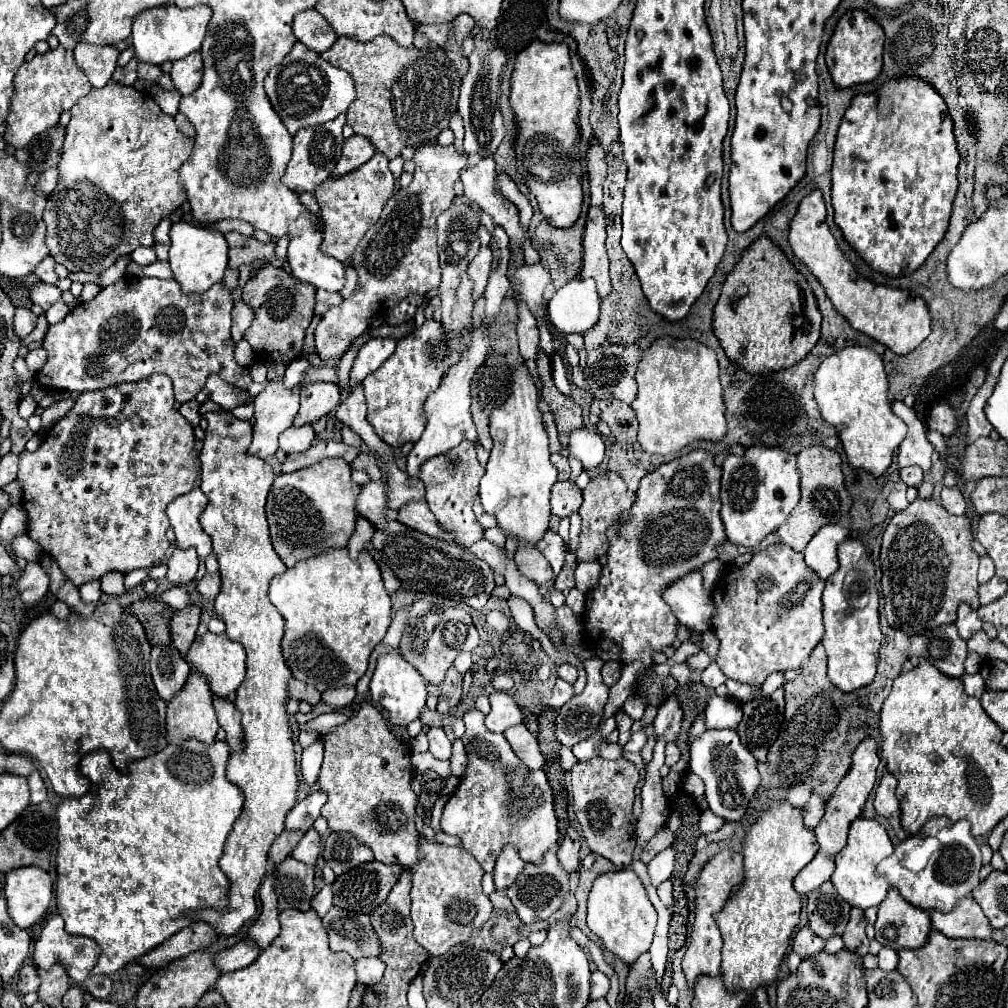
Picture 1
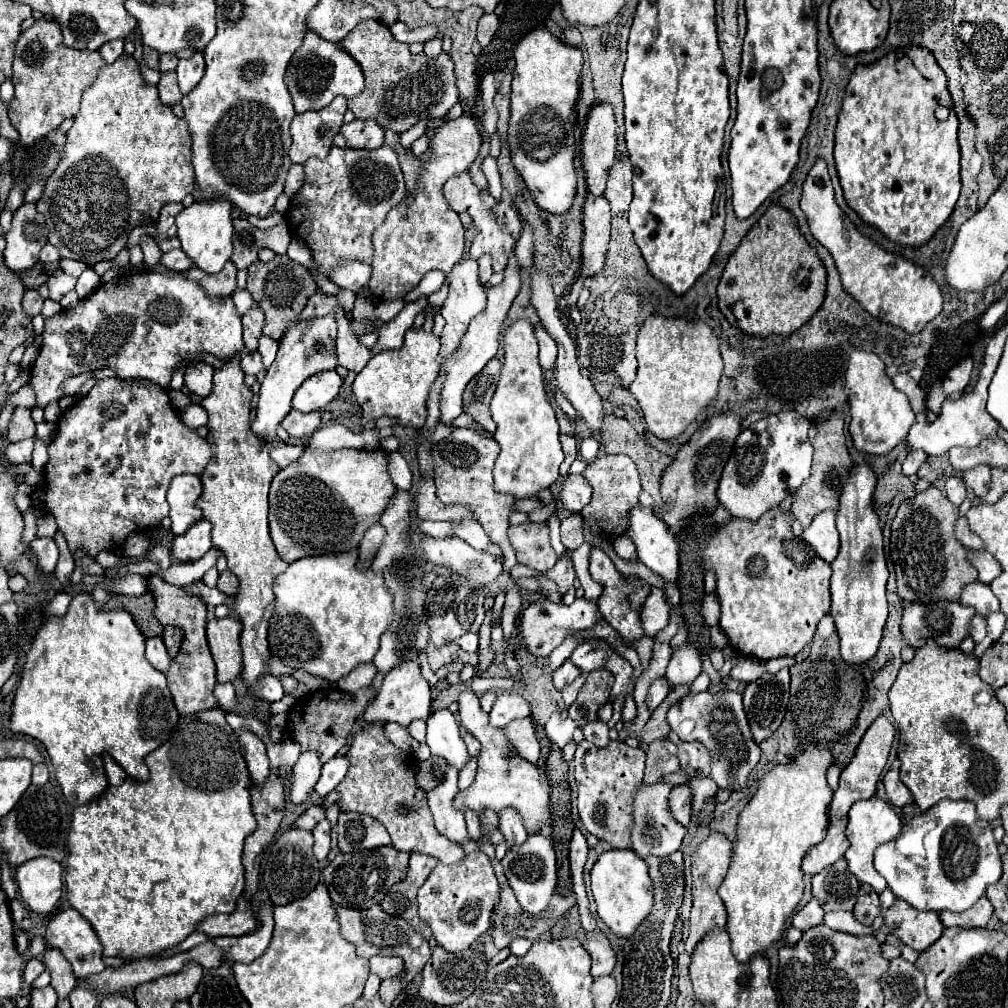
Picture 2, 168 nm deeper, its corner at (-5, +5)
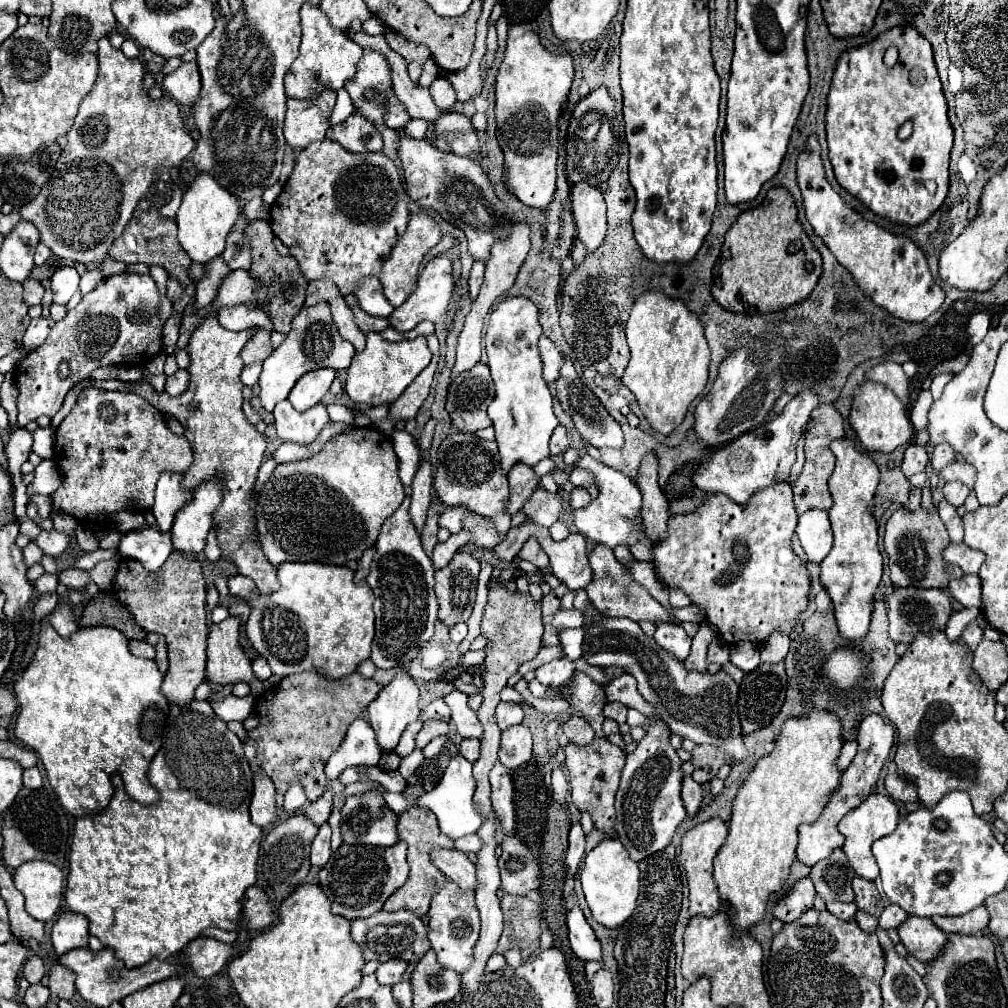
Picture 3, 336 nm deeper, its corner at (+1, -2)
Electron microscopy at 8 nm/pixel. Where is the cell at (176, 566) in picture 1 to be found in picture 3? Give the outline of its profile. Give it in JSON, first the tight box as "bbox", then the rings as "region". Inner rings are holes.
{"bbox":[173,481,221,555],"region":[[[207,481],[193,493],[189,505],[185,505],[173,523],[173,549],[183,555],[199,555],[205,547],[207,533],[213,527],[213,511],[221,505],[219,481]]]}

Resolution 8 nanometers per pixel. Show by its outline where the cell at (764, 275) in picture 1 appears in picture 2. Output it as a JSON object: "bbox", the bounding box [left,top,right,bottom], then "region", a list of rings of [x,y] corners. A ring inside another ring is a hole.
{"bbox":[717,204,825,336],"region":[[[773,204],[729,256],[717,296],[719,310],[731,326],[749,334],[785,336],[817,312],[825,300],[825,290],[825,266],[815,248],[799,232],[795,216],[783,206]]]}

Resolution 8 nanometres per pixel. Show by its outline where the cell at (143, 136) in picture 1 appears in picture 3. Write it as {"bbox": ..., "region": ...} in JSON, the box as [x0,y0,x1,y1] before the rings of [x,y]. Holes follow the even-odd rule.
{"bbox":[21,37,195,265],"region":[[[107,37],[99,39],[97,57],[99,77],[91,93],[83,99],[73,127],[67,131],[67,145],[59,155],[55,173],[51,173],[51,181],[43,185],[43,189],[33,201],[21,207],[21,219],[31,221],[39,229],[41,241],[53,251],[53,255],[83,265],[103,263],[105,255],[109,253],[109,247],[123,233],[137,203],[143,197],[157,195],[155,181],[165,181],[165,199],[171,201],[175,183],[171,179],[169,169],[179,169],[183,159],[195,147],[195,141],[187,135],[181,123],[177,103],[171,101],[171,97],[167,95],[163,95],[159,101],[147,97],[143,89],[145,69],[139,59],[129,59],[121,53],[121,49],[113,49]]]}

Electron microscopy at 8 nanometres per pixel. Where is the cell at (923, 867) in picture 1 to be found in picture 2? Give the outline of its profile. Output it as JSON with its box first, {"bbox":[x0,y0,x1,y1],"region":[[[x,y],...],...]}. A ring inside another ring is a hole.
{"bbox":[875,800,1003,912],"region":[[[941,800],[941,802],[937,802],[937,804],[931,806],[927,812],[921,812],[921,814],[917,814],[911,822],[907,822],[907,824],[901,828],[899,836],[897,836],[893,842],[885,842],[885,844],[881,844],[881,846],[875,850],[875,868],[877,868],[877,872],[887,880],[887,886],[893,890],[893,894],[895,894],[897,898],[909,902],[909,904],[911,904],[913,908],[917,908],[917,910],[933,910],[933,912],[951,910],[951,912],[963,912],[963,910],[971,908],[971,906],[985,894],[987,886],[989,886],[989,884],[995,884],[995,882],[1001,878],[1001,874],[1003,874],[1003,872],[1001,872],[1001,866],[1003,866],[1003,864],[1001,864],[1001,854],[999,854],[997,842],[995,842],[995,838],[993,838],[993,828],[991,828],[989,822],[981,820],[981,818],[975,814],[975,802],[971,802],[971,800]]]}

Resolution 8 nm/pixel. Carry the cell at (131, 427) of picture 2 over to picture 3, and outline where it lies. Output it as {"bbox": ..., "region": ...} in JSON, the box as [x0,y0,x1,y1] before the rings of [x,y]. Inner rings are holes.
{"bbox":[51,389,191,529],"region":[[[83,389],[77,403],[73,405],[71,413],[61,421],[55,429],[55,455],[53,461],[57,463],[63,483],[51,495],[53,509],[57,513],[65,513],[75,517],[77,521],[89,523],[93,527],[111,529],[111,519],[119,511],[151,511],[155,485],[159,473],[173,471],[185,473],[187,465],[191,465],[191,445],[185,437],[177,437],[171,433],[167,419],[161,411],[149,405],[145,399],[133,393],[119,393],[119,391],[103,391],[103,389]]]}

